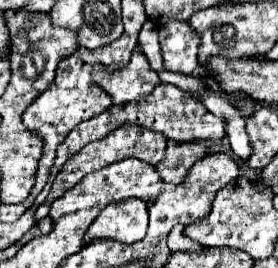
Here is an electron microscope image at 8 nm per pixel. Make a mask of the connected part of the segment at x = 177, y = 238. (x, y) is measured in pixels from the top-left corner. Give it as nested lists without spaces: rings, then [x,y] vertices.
[[[182,224],[174,226],[172,232],[168,234],[168,248],[170,248],[170,250],[190,250],[190,252],[204,250],[200,244],[194,244],[194,242],[184,234],[184,226],[182,226]]]

